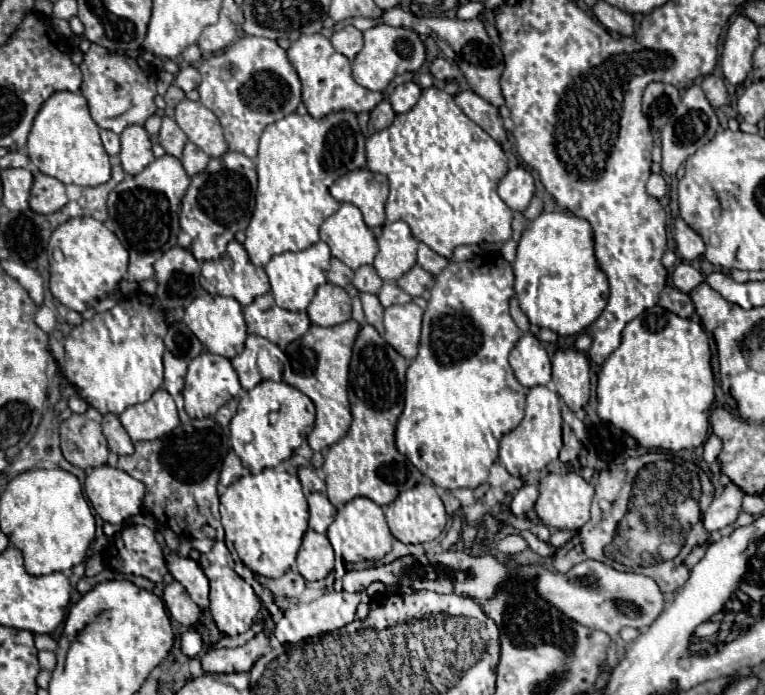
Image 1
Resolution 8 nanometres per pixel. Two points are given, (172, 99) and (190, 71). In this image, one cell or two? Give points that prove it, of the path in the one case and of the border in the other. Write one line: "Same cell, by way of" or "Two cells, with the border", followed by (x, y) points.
Two cells, with the border (174, 83), (178, 87), (180, 87), (180, 89), (182, 89), (182, 91), (184, 91), (185, 94), (189, 96)

